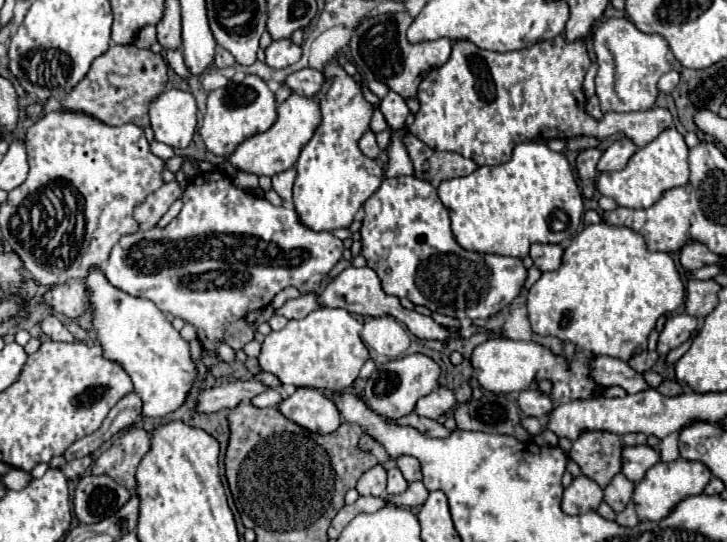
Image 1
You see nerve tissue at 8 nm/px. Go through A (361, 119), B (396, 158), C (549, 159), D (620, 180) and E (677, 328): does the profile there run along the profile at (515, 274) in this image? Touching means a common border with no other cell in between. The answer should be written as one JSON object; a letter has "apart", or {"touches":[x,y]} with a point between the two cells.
{"A":{"touches":[374,192]},"B":{"touches":[398,176]},"C":{"touches":[459,243]},"D":"apart","E":"apart"}

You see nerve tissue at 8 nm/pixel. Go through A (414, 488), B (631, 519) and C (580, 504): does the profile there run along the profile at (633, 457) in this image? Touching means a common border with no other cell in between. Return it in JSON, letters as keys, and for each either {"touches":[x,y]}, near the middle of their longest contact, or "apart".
{"A":"apart","B":"apart","C":"apart"}

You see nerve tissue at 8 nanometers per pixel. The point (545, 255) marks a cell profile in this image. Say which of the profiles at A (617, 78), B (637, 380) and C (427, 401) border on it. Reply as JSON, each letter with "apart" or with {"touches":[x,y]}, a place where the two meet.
{"A":"apart","B":"apart","C":"apart"}

